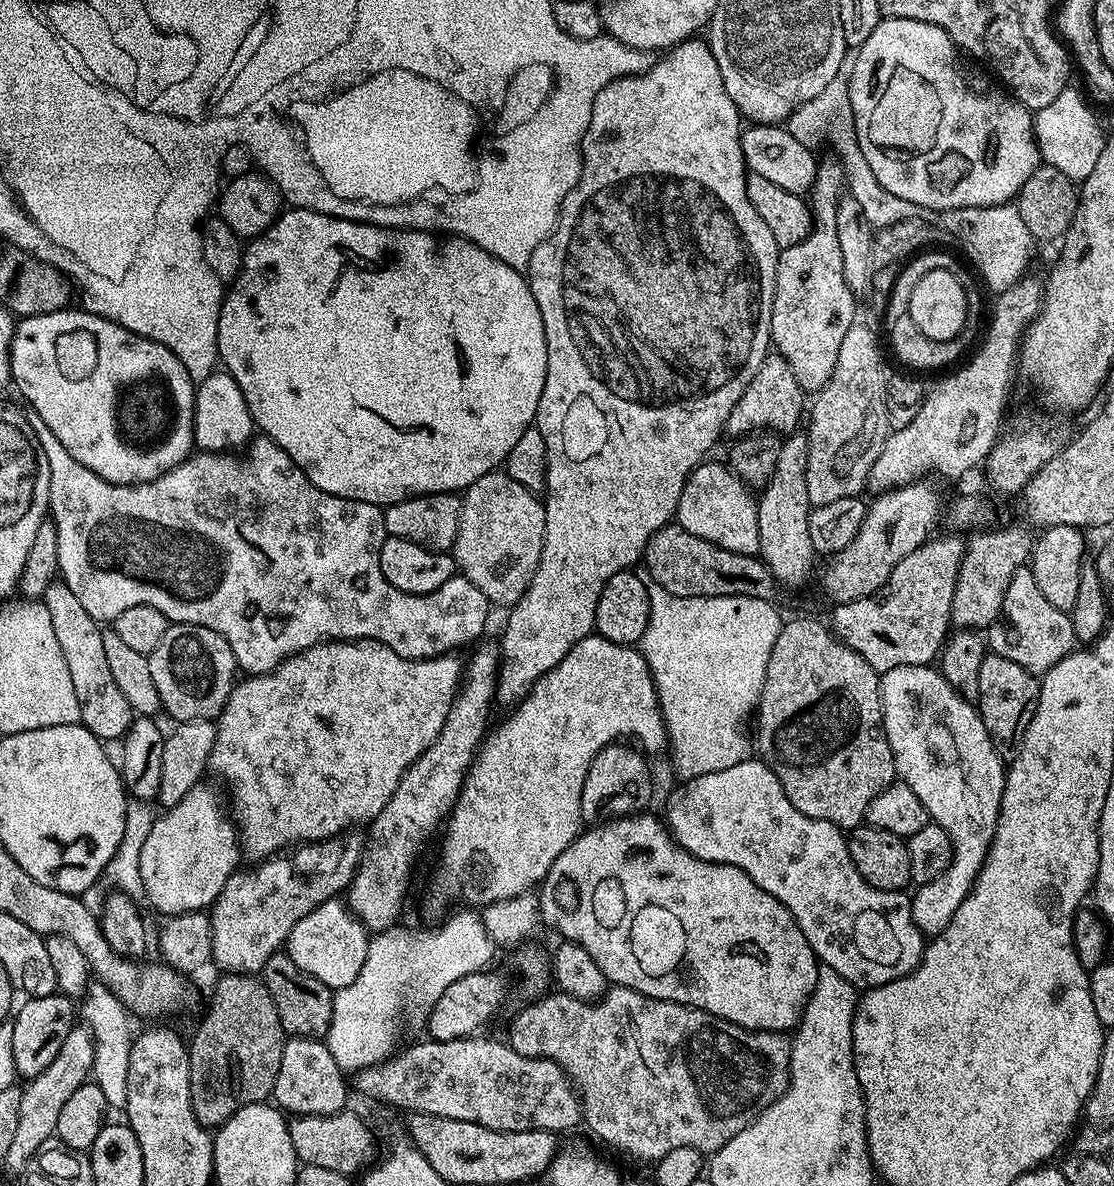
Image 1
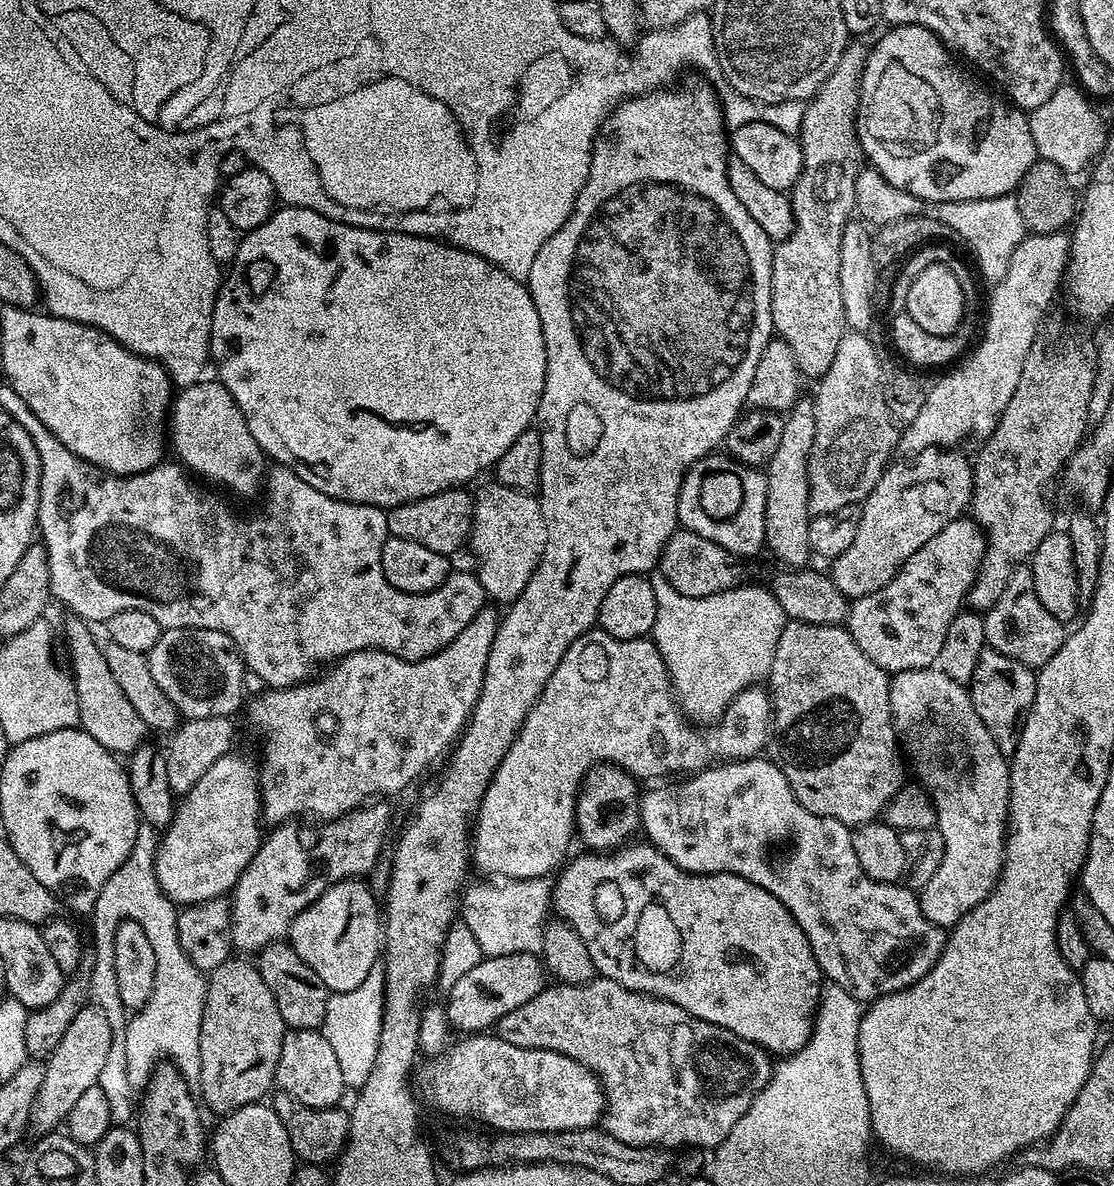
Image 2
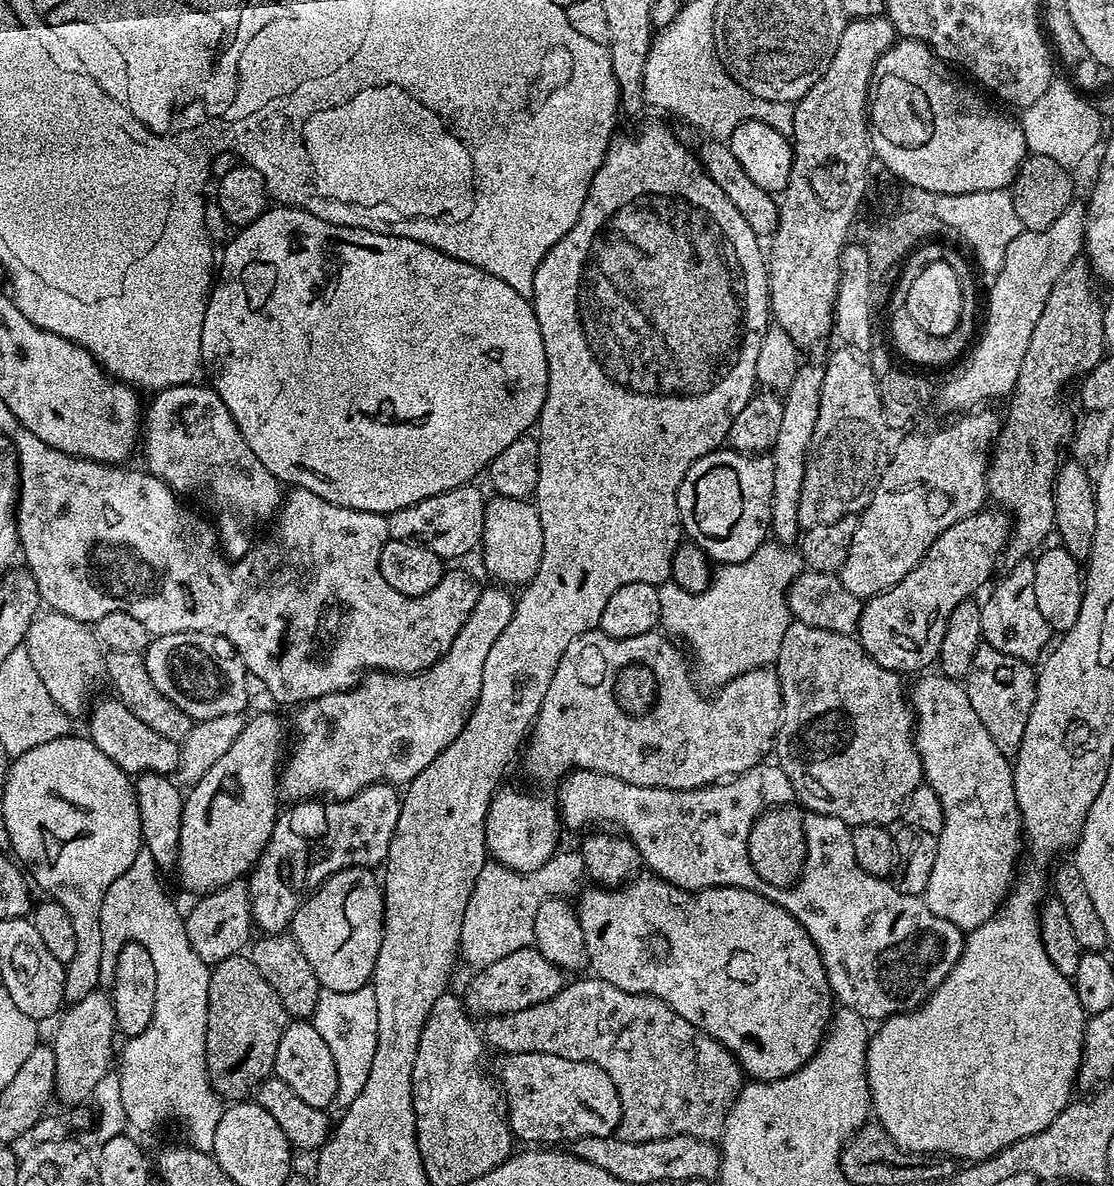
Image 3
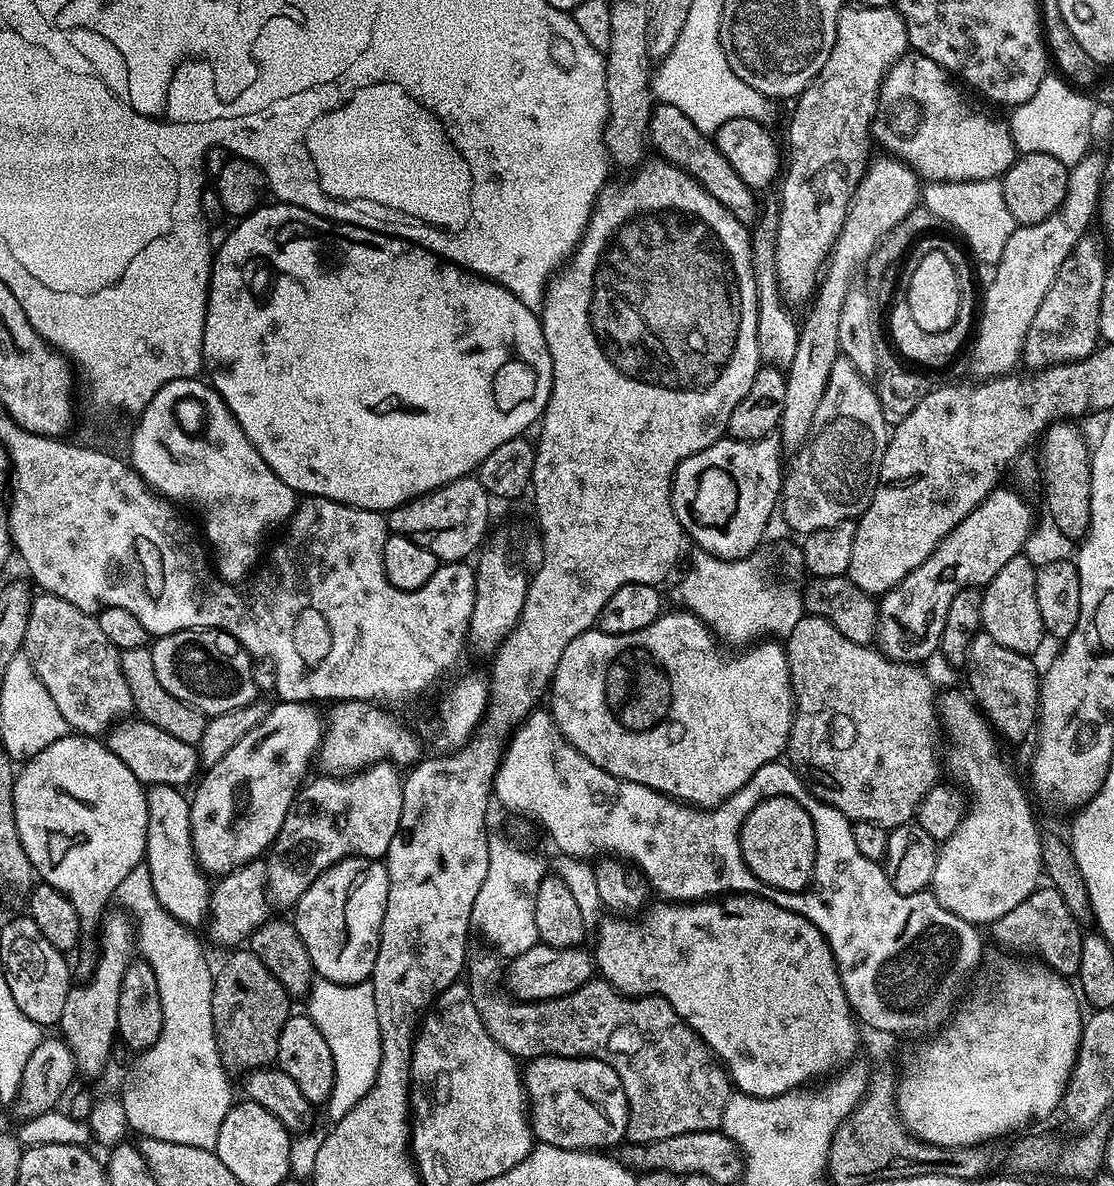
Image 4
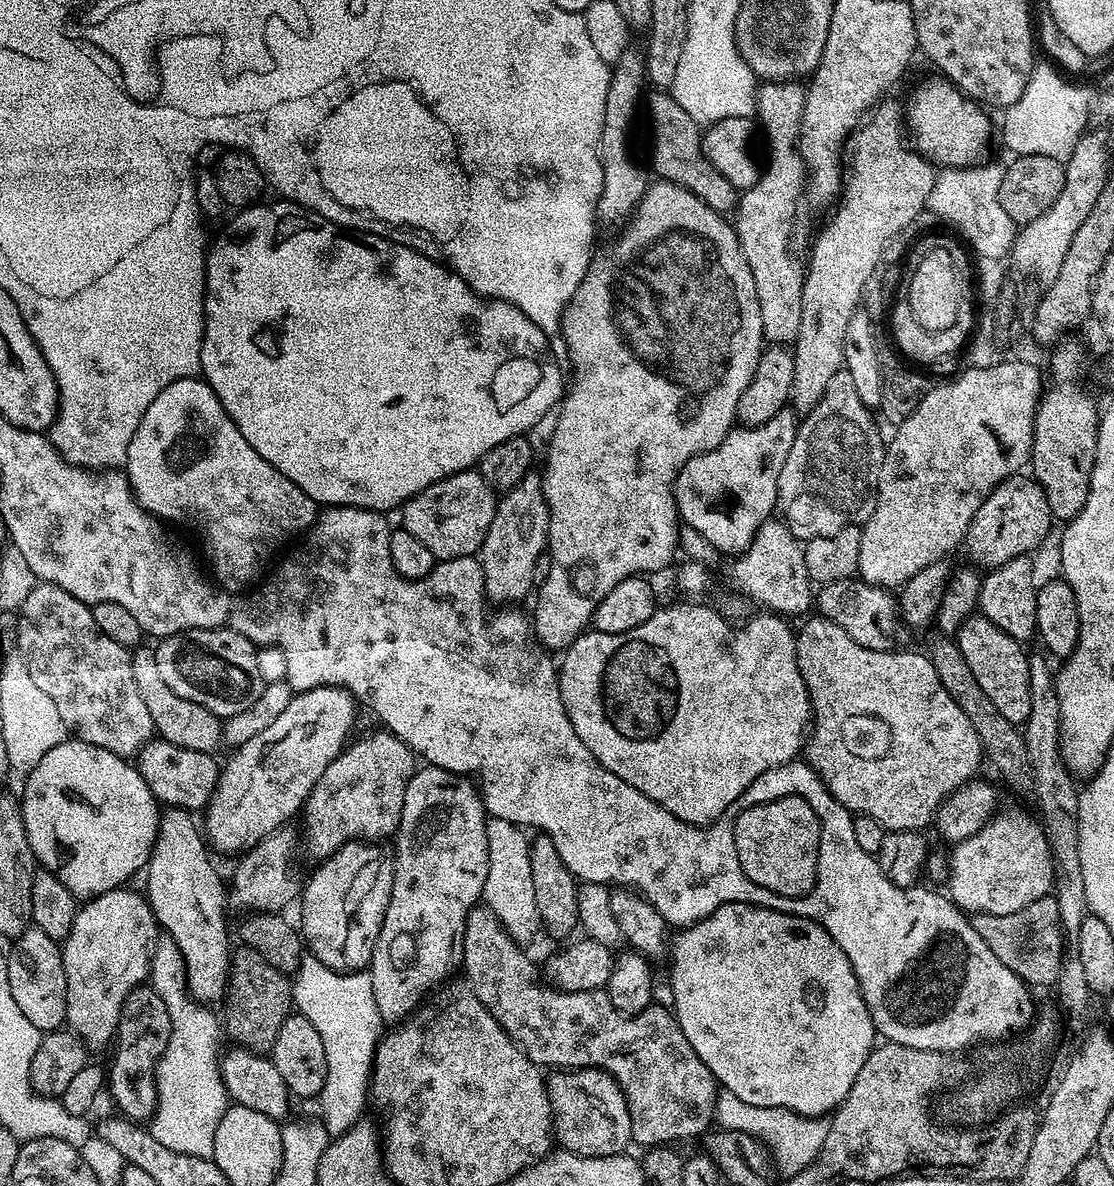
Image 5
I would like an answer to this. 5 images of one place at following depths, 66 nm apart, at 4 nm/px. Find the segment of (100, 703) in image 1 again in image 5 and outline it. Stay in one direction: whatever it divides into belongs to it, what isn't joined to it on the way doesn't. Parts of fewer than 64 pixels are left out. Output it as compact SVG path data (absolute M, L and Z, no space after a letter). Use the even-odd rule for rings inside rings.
M153 738L140 749L138 767L146 786L150 786L161 805L203 810L215 794L216 783L220 778L221 765L218 760L216 764L216 758L210 752L186 750L186 746L174 746L165 740Z

